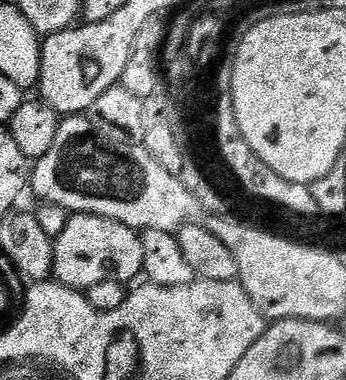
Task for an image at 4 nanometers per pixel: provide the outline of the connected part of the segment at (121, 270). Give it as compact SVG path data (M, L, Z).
M75 214L53 240L53 278L64 287L85 289L100 281L120 281L129 284L130 279L142 275L144 249L139 232L99 215Z

